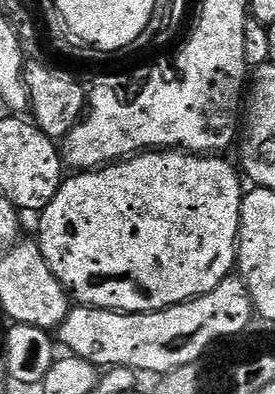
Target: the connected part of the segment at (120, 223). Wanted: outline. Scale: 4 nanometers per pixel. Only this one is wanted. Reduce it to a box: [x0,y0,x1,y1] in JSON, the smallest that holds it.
[39,149,243,313]

